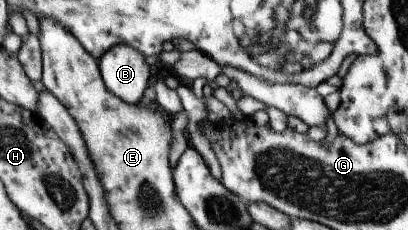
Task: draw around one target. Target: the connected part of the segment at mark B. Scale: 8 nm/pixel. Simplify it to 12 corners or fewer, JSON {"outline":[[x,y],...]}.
{"outline":[[123,44],[98,58],[103,84],[139,104],[151,74],[138,50]]}

